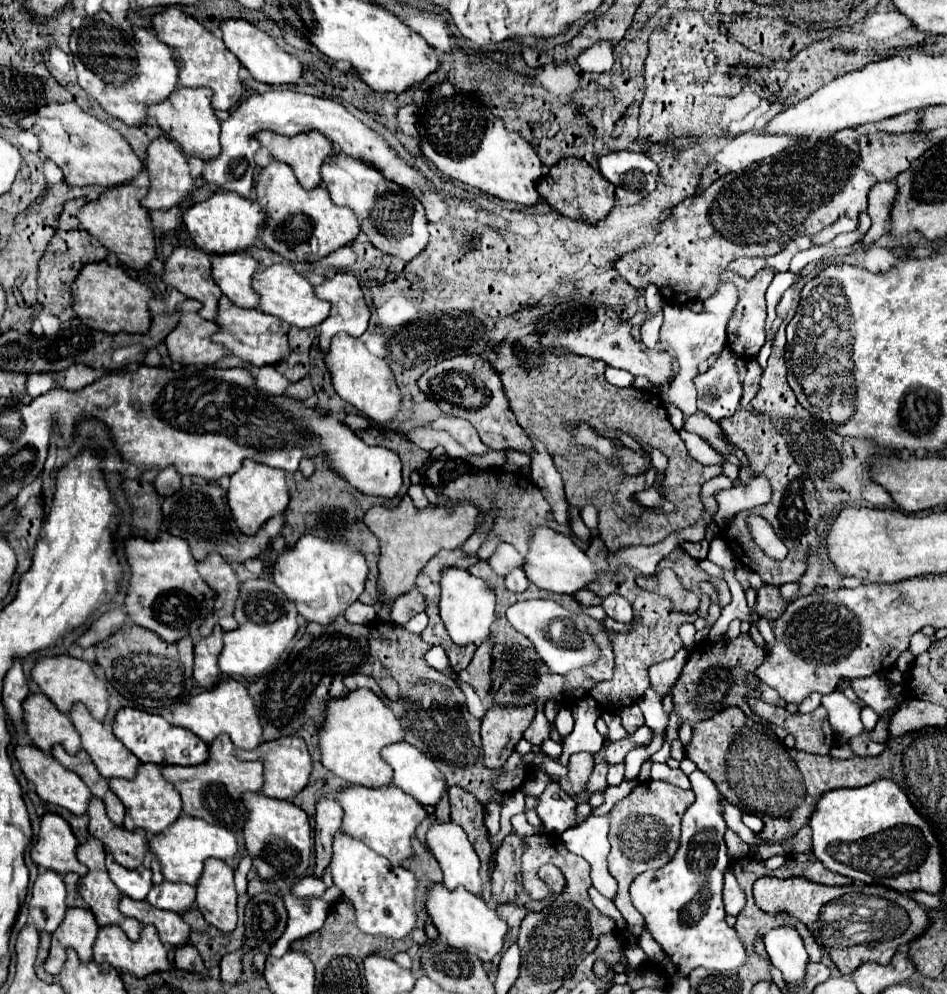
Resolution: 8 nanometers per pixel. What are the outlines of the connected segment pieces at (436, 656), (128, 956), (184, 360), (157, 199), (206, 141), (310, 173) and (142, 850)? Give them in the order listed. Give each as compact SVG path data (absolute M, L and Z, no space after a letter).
M432 646L432 648L426 652L426 662L428 662L432 668L436 668L436 670L444 670L446 674L452 672L452 670L450 670L448 656L446 656L446 654L442 652L442 648L438 648L438 646Z
M108 924L108 926L100 926L96 942L94 942L94 962L108 962L110 966L114 966L118 972L130 972L138 978L144 978L156 970L170 970L170 962L166 958L166 948L160 942L156 928L152 926L144 926L144 930L140 932L140 940L132 942L126 938L126 934L120 930L120 926L116 924Z
M188 298L176 306L178 310L180 320L164 340L172 362L182 366L212 366L218 362L224 356L224 348L210 338L218 326L198 316L200 302Z
M158 136L150 142L146 148L146 160L144 160L148 178L150 178L150 188L148 194L142 198L142 206L148 210L158 210L158 208L172 208L176 206L182 198L192 194L196 188L196 178L190 174L190 168L180 152L180 148L166 136Z
M180 86L166 100L158 104L150 104L146 110L146 116L154 120L156 126L162 128L182 148L182 152L202 158L202 160L210 160L220 154L220 142L218 142L220 122L210 106L210 98L212 98L212 90L208 88Z
M258 132L254 138L270 152L274 160L288 164L306 190L320 184L320 166L334 152L332 142L316 132L290 138L272 132Z
M94 796L88 804L88 816L88 832L98 838L108 848L108 852L112 852L118 864L122 864L124 868L136 868L142 864L144 856L148 854L148 838L144 830L126 830L124 826L110 822L104 804Z

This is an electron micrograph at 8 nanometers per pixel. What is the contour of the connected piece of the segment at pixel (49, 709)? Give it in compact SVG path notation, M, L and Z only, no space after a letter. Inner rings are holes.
M42 692L30 694L22 702L22 710L24 730L40 750L48 754L54 744L62 744L68 754L80 750L80 736L68 714L60 712Z

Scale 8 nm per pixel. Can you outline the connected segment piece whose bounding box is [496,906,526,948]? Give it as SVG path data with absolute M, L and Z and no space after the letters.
M498 906L496 914L500 916L500 920L504 920L508 924L508 932L506 932L506 938L504 938L504 944L508 948L518 938L518 928L520 928L524 916L526 916L526 910L516 908L516 906Z

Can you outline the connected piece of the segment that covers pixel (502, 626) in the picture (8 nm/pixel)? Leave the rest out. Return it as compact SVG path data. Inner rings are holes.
M478 562L476 566L470 568L470 574L480 576L484 582L502 582L502 588L496 588L496 622L492 624L492 638L494 638L494 648L492 648L492 692L494 692L494 704L504 704L504 706L526 706L526 704L534 704L536 706L536 716L532 720L532 726L524 732L524 738L530 744L540 746L544 740L550 738L550 730L548 730L548 720L544 716L544 704L546 700L556 700L562 702L560 706L572 708L576 702L580 702L584 696L590 694L594 682L598 680L606 680L612 678L612 668L614 668L614 652L610 646L610 640L606 634L600 636L598 646L600 646L600 662L596 664L596 668L584 668L584 670L574 670L568 674L554 674L536 654L532 642L512 630L512 626L508 626L508 620L504 616L504 610L518 602L518 594L512 594L508 590L504 590L504 578L496 576L492 572L492 568L488 566L488 562Z

